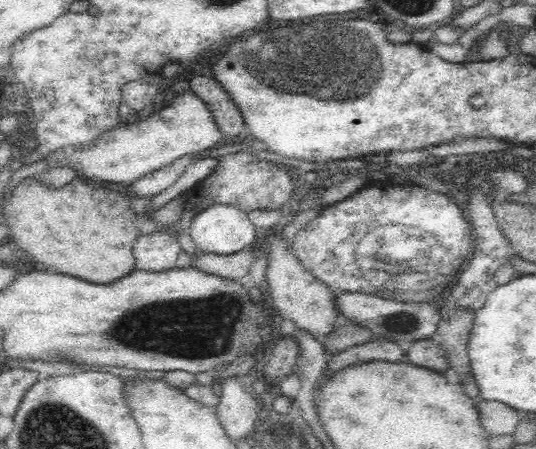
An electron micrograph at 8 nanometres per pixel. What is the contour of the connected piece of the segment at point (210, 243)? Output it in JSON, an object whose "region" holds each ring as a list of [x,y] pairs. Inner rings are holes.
{"region":[[[215,204],[193,218],[187,233],[199,251],[233,254],[256,246],[255,229],[247,213],[231,205]]]}

